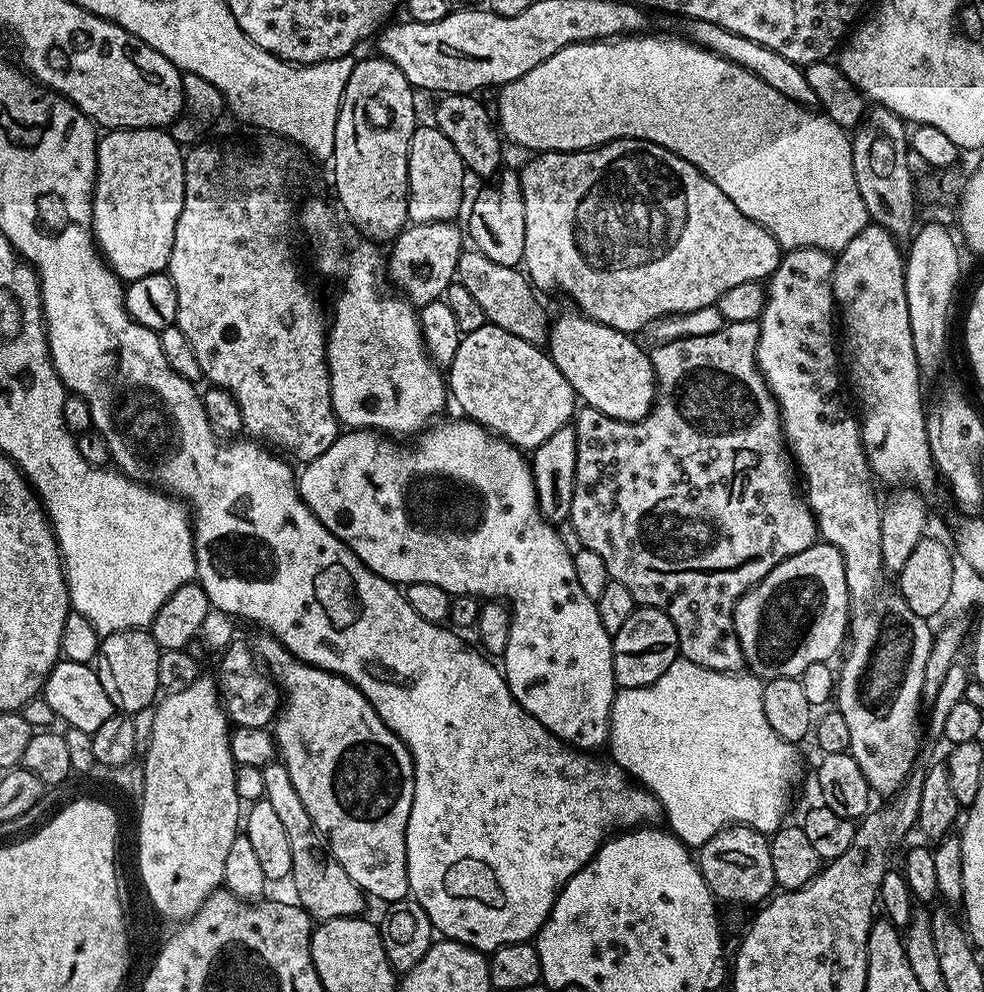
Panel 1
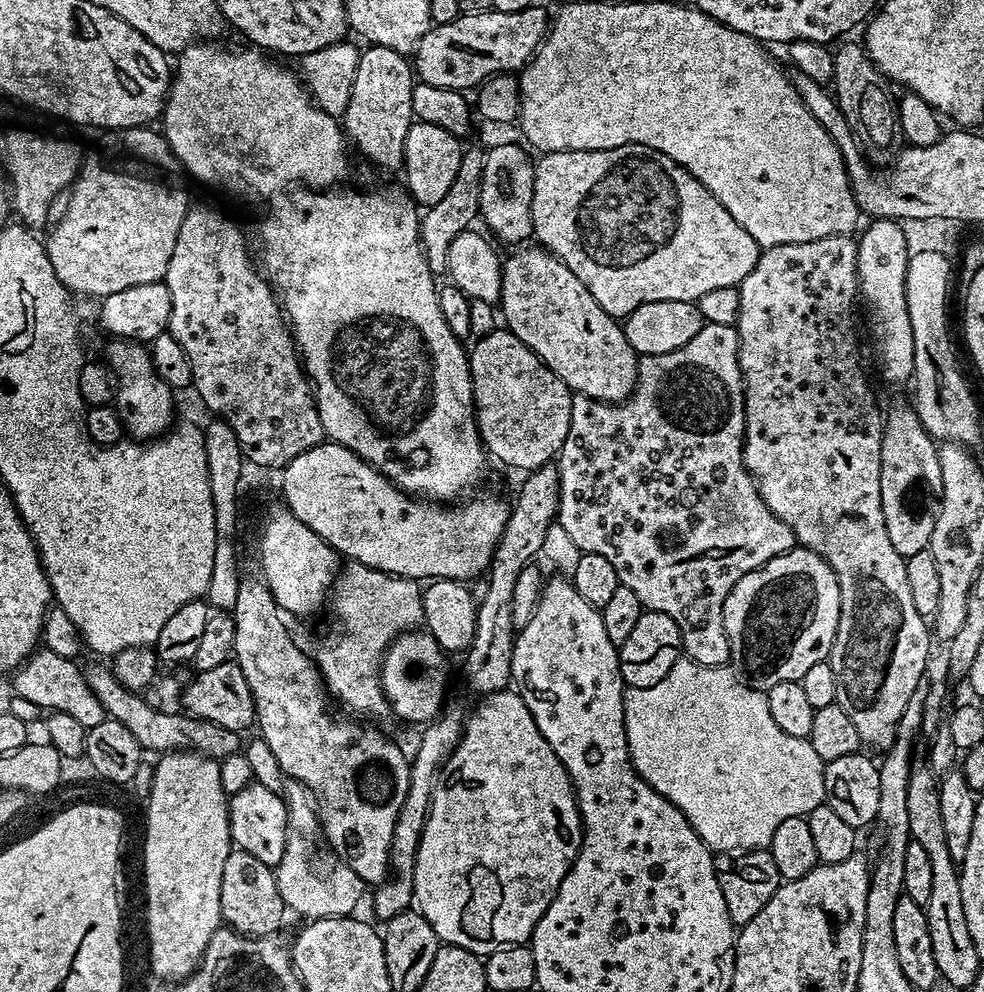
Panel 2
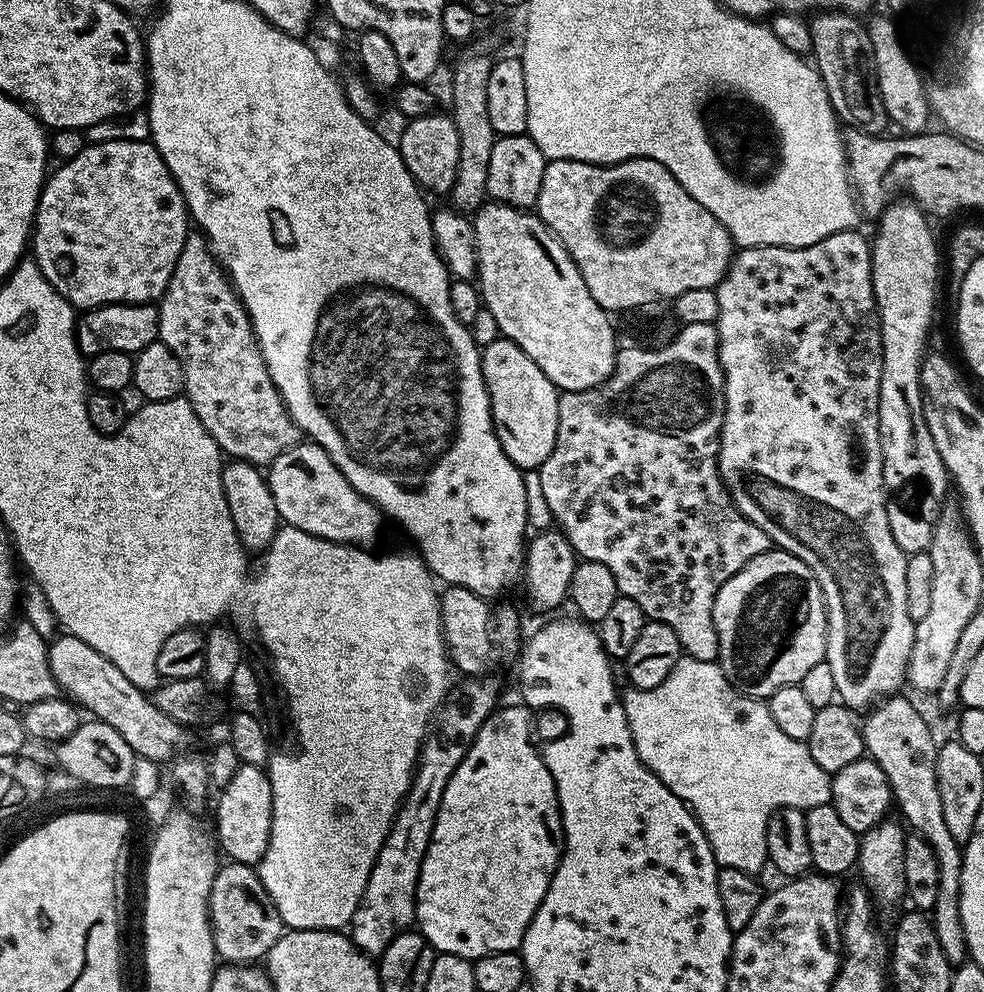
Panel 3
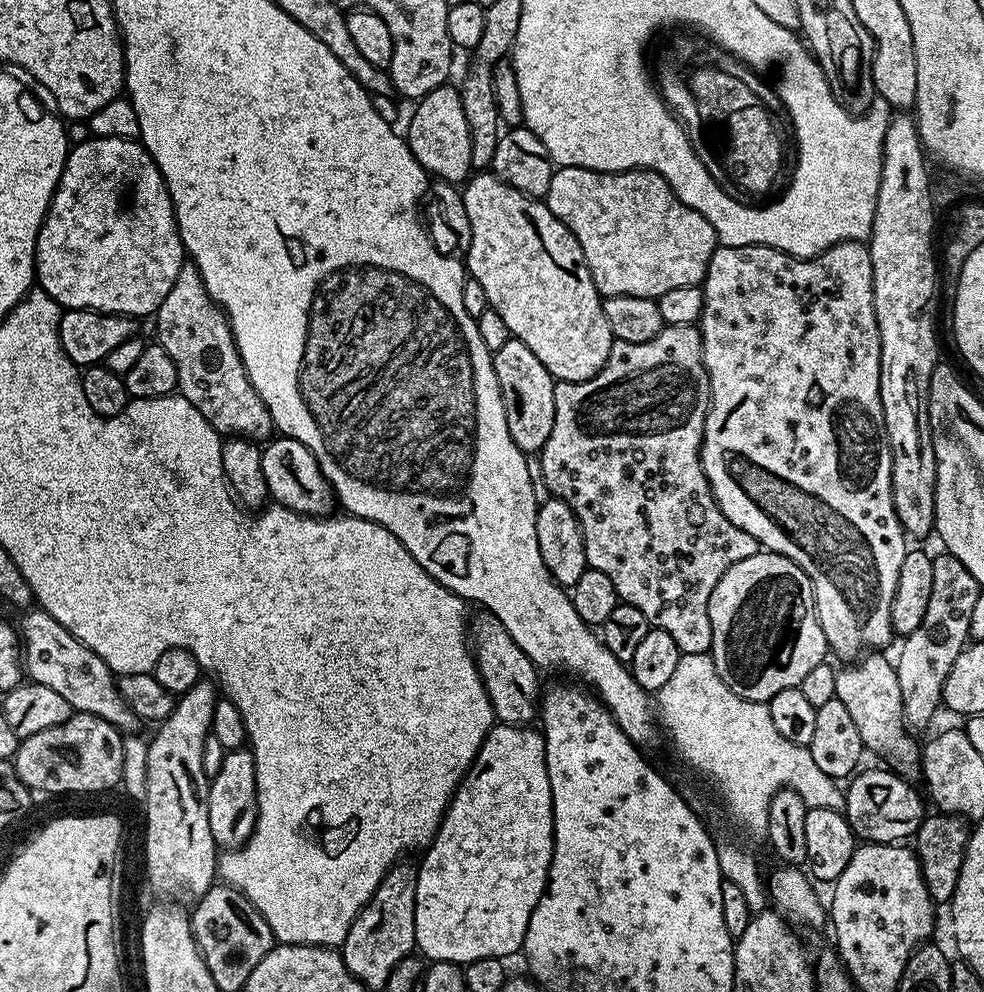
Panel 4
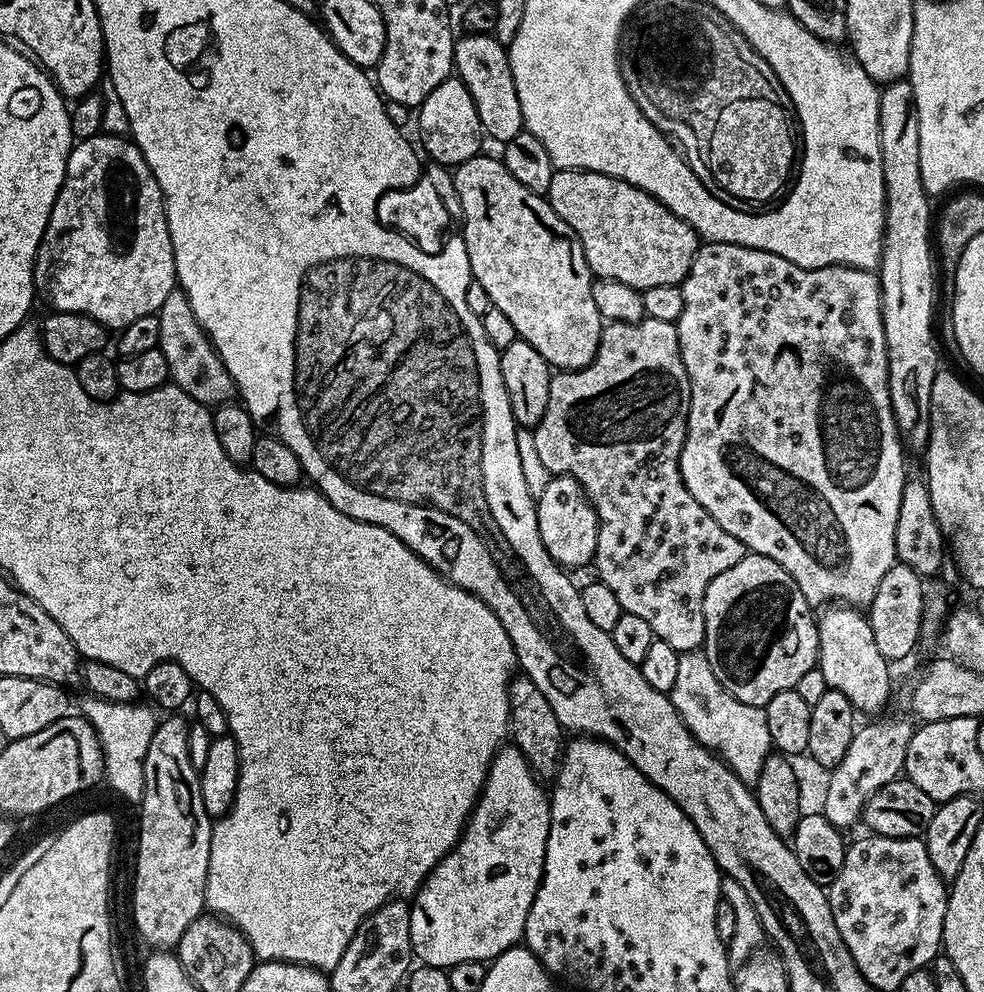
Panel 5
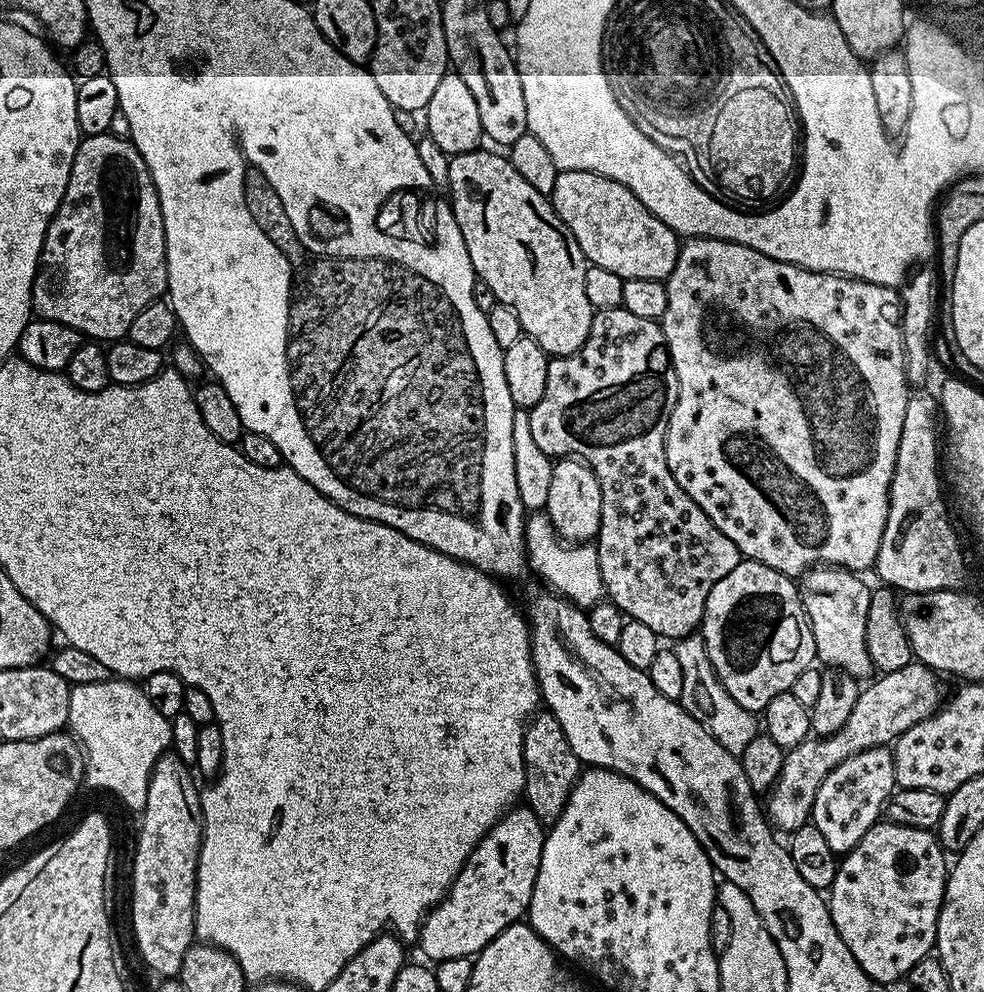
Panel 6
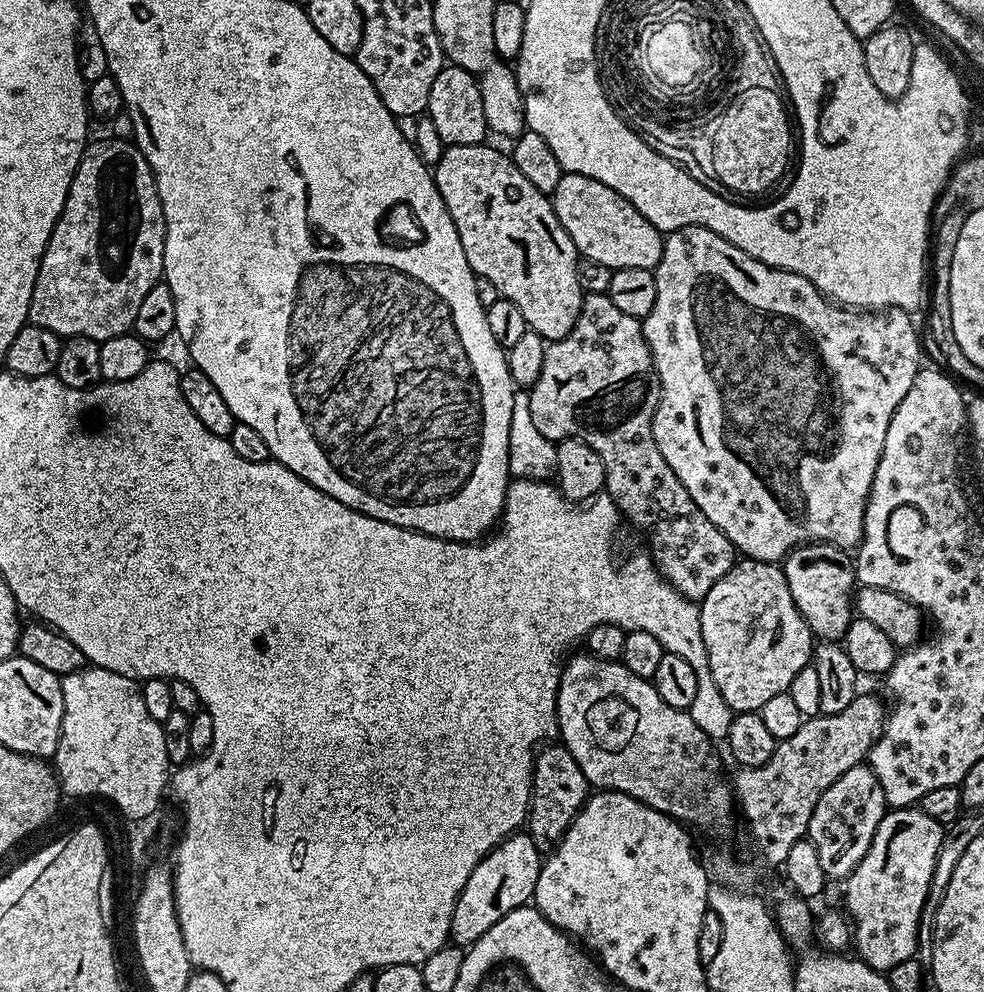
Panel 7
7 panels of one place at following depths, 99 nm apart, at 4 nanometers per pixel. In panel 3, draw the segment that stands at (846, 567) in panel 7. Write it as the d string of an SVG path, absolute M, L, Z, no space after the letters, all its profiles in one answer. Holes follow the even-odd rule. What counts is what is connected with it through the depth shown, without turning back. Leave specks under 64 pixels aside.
M893 694L879 701L865 716L868 716L862 720L865 753L886 774L888 785L892 787L895 807L900 807L899 815L903 823L915 835L930 842L930 850L934 850L934 858L938 862L938 898L932 907L930 919L938 934L942 954L946 954L949 964L959 966L965 963L968 956L968 943L964 937L960 913L960 879L964 853L962 845L950 834L946 817L942 815L942 794L938 794L936 777L938 740L932 737L923 714L904 694Z

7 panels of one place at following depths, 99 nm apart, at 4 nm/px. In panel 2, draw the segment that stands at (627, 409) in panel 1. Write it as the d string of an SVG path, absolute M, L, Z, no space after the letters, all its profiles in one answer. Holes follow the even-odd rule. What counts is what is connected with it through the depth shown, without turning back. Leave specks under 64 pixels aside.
M524 246L513 252L516 253L509 260L507 257L503 261L500 273L498 304L502 309L503 323L504 320L508 323L505 324L507 331L513 332L531 352L535 352L540 361L573 393L605 402L628 399L636 389L638 357L630 342L626 342L621 321L606 314L606 310L594 302L594 294L590 294L590 290L586 290L586 286L582 286L582 282L578 282L578 278L574 278L574 274L570 274L567 266L552 252L539 246Z

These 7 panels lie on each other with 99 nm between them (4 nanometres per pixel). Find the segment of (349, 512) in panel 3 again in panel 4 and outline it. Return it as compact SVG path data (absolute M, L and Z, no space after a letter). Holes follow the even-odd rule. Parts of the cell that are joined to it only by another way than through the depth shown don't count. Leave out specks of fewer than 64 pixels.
M282 435L269 439L262 448L262 474L266 474L269 497L279 507L317 518L327 517L333 511L334 493L330 482L322 474L314 454L302 442Z

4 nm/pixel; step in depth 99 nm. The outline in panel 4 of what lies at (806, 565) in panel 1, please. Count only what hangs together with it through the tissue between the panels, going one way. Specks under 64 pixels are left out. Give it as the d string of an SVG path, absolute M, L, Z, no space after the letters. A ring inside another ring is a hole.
M761 550L755 552L750 558L742 558L742 562L734 562L734 566L730 566L730 570L726 570L726 574L722 574L718 586L714 586L714 594L710 594L708 613L710 614L710 630L712 631L712 650L710 653L712 661L718 670L718 678L722 678L722 682L726 682L728 689L734 694L738 694L738 698L746 698L763 704L772 700L774 694L782 694L782 690L799 688L802 678L806 678L806 674L810 674L810 670L814 670L814 666L825 663L826 657L829 655L830 649L826 642L826 634L822 634L822 626L816 617L812 580L797 564L790 562L790 558L777 552Z

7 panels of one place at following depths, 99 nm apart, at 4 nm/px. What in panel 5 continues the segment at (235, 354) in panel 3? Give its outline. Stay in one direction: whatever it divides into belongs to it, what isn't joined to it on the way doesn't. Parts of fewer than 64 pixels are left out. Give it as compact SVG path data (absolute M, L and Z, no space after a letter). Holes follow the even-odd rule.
M179 290L172 292L159 310L160 343L158 347L166 354L166 362L171 379L190 398L199 404L215 406L226 404L233 399L234 385L222 358L204 333L204 327L194 318L186 294Z

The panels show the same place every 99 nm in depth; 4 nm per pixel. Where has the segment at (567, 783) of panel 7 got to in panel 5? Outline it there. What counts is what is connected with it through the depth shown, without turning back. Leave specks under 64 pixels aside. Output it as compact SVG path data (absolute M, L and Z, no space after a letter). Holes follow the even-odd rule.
M520 674L509 683L508 707L511 743L520 749L533 773L541 781L551 781L560 768L560 757L566 747L566 736L558 722L558 714L554 714L554 706L546 702L542 690L534 686L531 678Z

